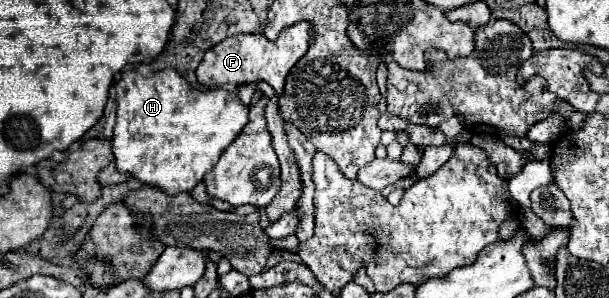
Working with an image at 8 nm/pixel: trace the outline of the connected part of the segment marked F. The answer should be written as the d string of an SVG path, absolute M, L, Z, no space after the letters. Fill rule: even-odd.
M298 22L298 24L282 30L282 34L274 42L270 42L262 34L232 36L224 42L216 44L214 48L210 48L204 54L204 58L196 70L198 82L208 88L220 86L220 84L240 86L240 84L266 82L274 88L276 94L280 94L290 68L304 56L306 48L308 48L308 40L310 40L310 24L308 22Z

